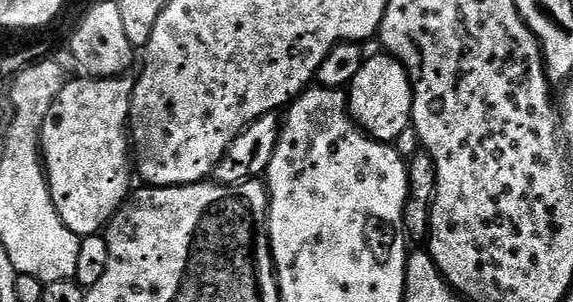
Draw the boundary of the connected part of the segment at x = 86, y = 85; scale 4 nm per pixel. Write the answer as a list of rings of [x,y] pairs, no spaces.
[[[77,77],[71,81],[63,82],[62,92],[54,99],[50,106],[50,111],[42,119],[42,129],[40,132],[40,158],[44,164],[46,173],[46,184],[50,187],[50,196],[56,205],[56,213],[60,213],[60,221],[72,229],[79,237],[94,235],[103,230],[109,224],[110,219],[119,211],[122,204],[126,202],[131,194],[130,175],[132,179],[132,155],[128,150],[128,120],[130,118],[130,94],[134,92],[133,82],[129,78],[119,77],[117,79],[92,79],[89,77]]]

